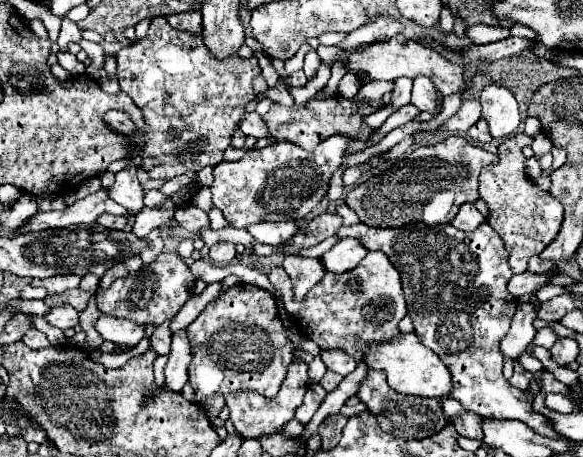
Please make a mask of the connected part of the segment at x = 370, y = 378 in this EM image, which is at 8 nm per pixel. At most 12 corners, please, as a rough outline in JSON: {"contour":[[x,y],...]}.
{"contour":[[379,371],[357,397],[393,437],[425,439],[447,423],[437,399],[395,393]]}

